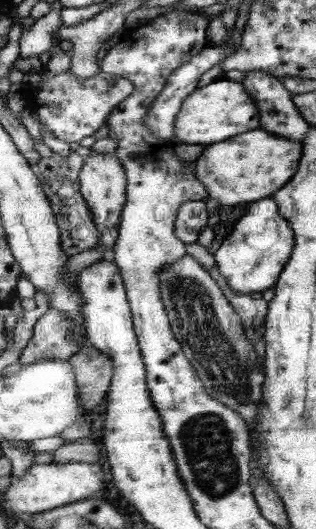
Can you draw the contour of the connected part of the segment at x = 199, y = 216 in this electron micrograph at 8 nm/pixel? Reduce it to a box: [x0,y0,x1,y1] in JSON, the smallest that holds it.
[176,200,208,244]

